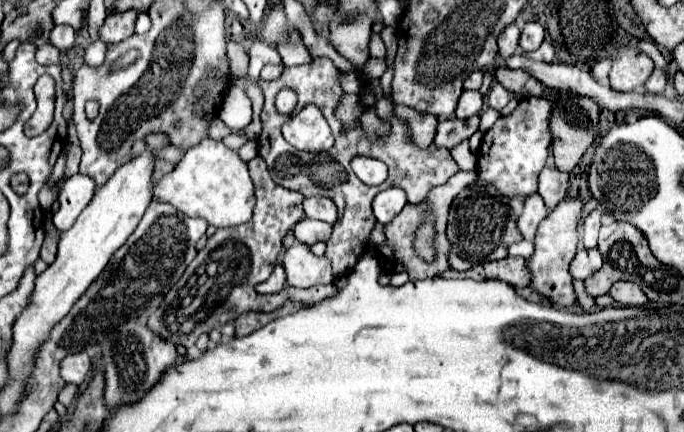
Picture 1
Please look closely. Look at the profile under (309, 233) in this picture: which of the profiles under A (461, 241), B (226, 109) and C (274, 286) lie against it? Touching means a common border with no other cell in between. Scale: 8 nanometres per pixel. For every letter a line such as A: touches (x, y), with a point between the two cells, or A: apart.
A: apart
B: apart
C: apart

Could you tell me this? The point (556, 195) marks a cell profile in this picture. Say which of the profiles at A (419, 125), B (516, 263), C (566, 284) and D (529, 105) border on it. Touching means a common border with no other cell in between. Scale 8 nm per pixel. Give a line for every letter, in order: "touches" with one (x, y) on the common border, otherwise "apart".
A: apart
B: apart
C: touches (557, 204)
D: touches (539, 174)

